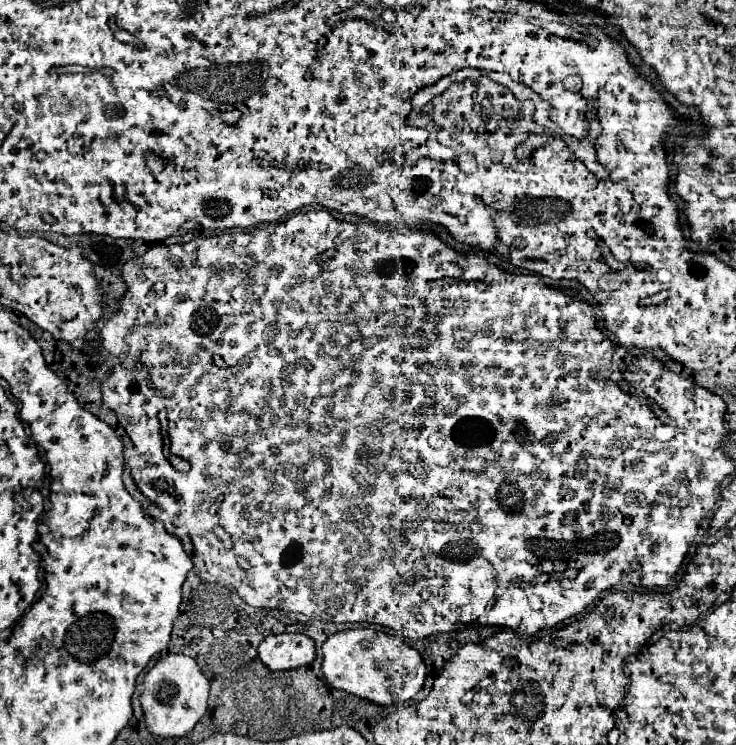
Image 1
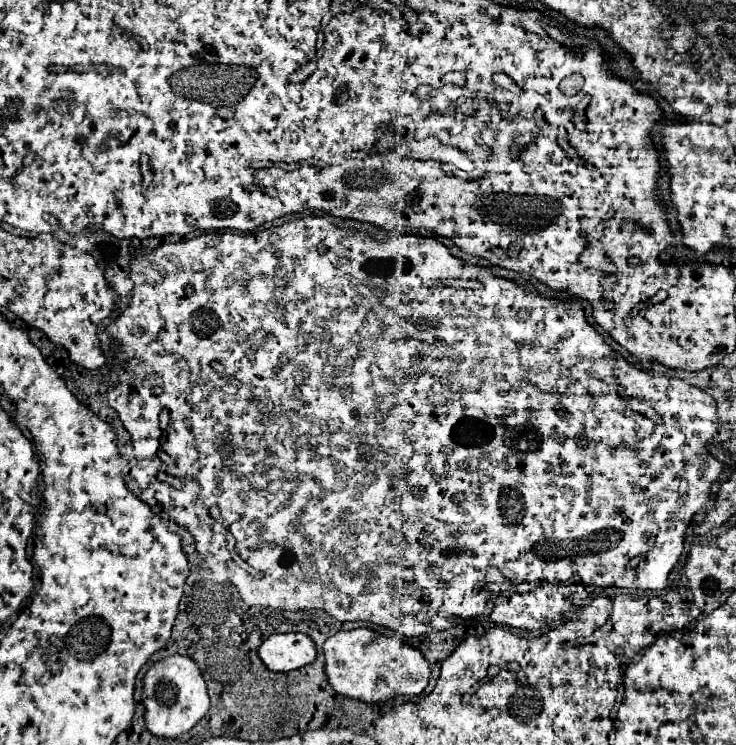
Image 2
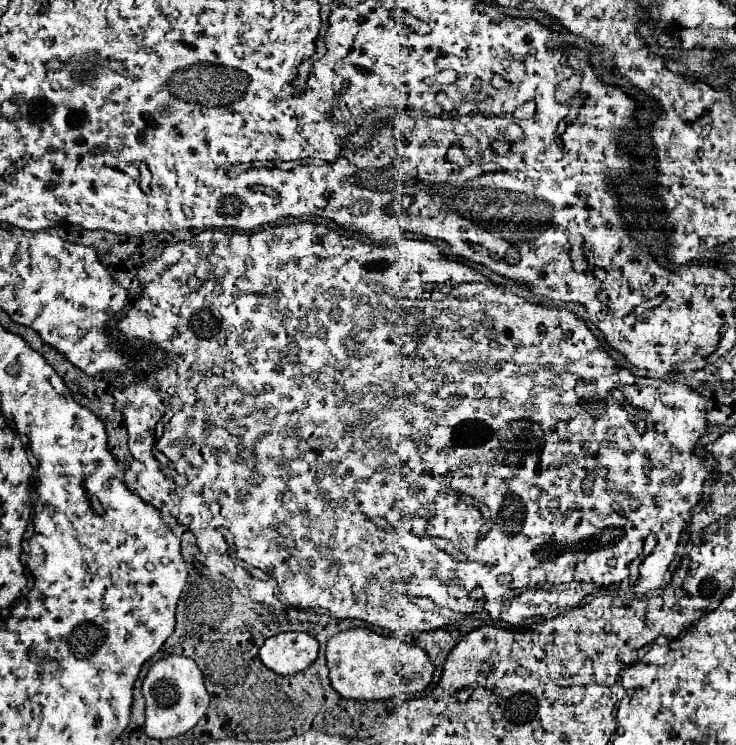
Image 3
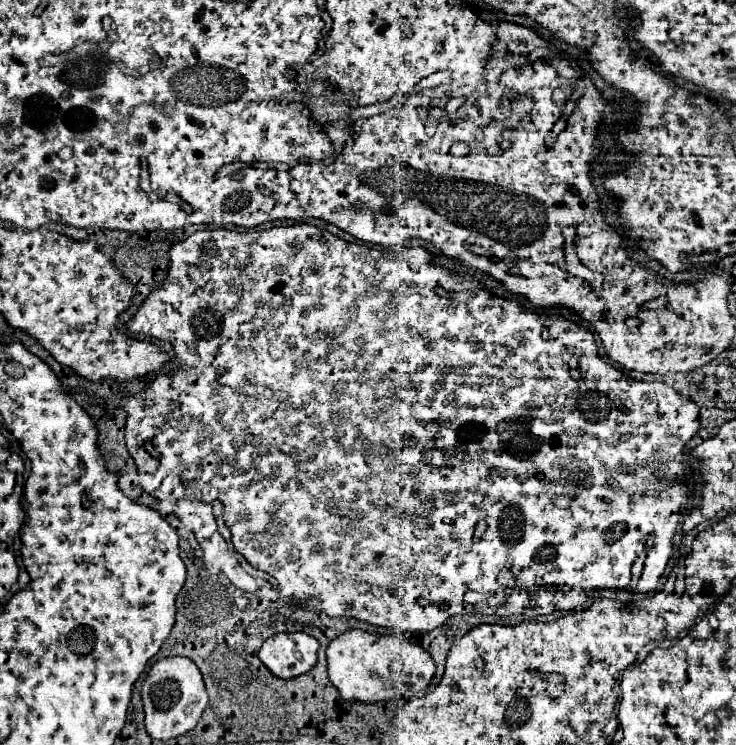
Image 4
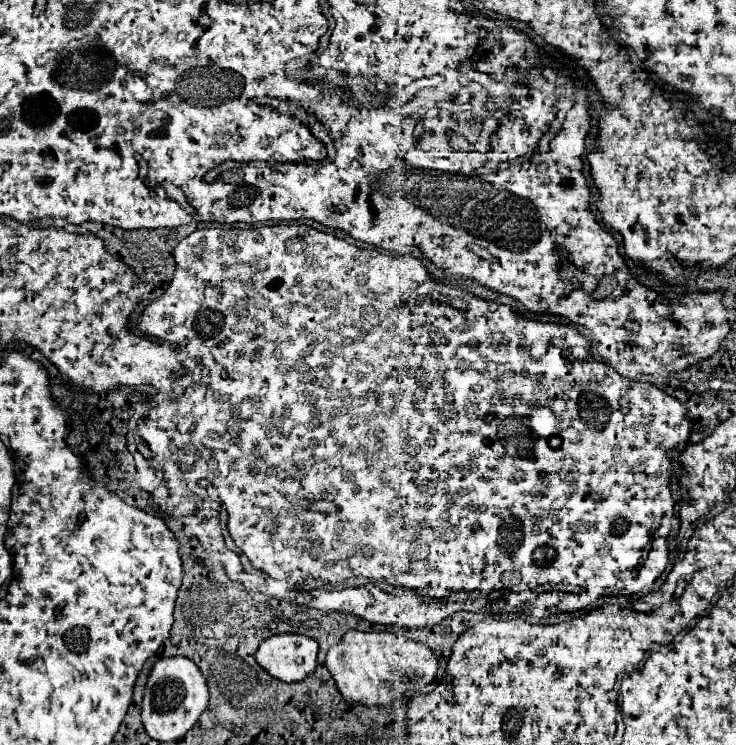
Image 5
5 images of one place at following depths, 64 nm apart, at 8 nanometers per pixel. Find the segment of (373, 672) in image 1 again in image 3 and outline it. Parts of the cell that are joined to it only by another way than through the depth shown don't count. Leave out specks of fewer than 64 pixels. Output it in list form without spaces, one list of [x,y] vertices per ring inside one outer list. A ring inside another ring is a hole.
[[[366,628],[344,630],[328,640],[326,660],[332,688],[342,698],[352,700],[388,700],[398,694],[420,694],[428,688],[434,664],[428,654],[398,636],[380,636]]]

